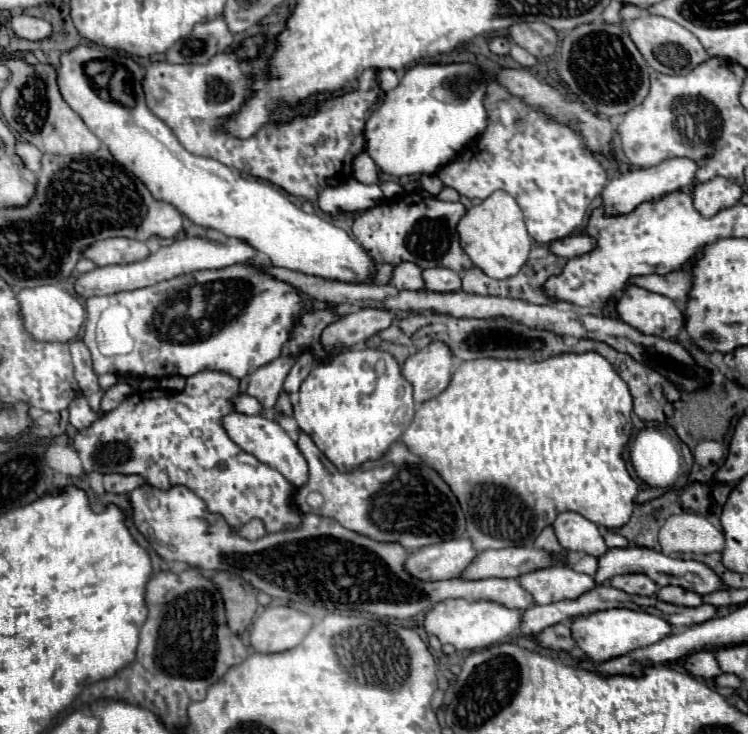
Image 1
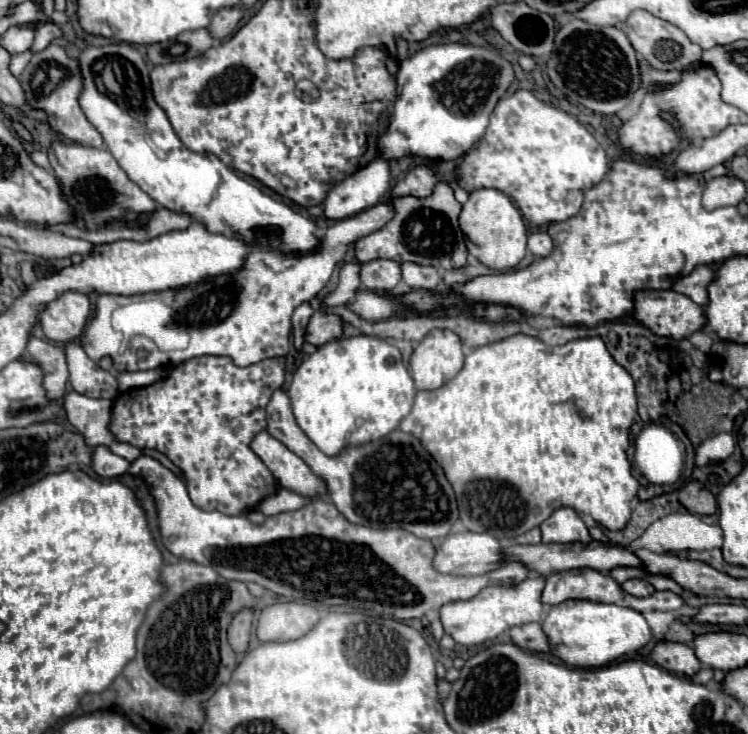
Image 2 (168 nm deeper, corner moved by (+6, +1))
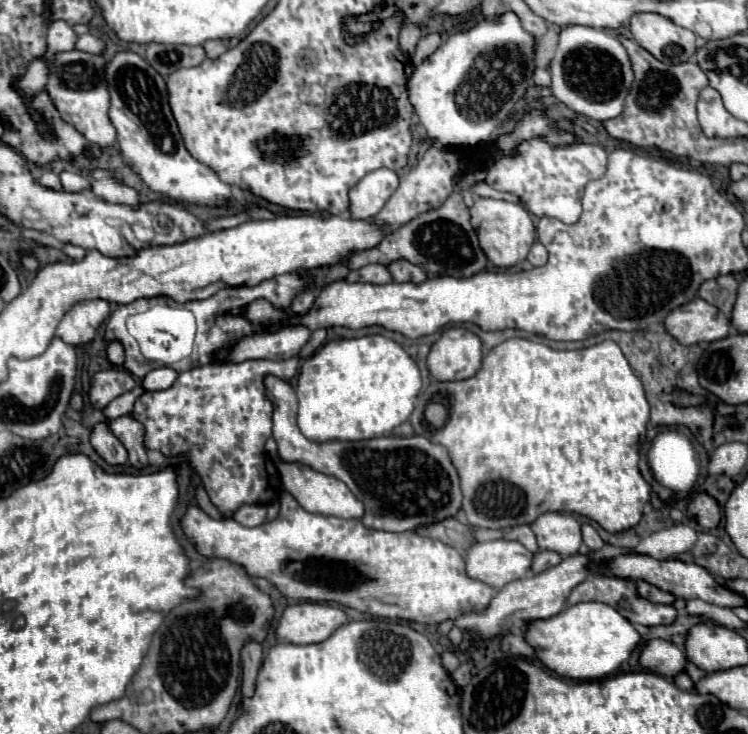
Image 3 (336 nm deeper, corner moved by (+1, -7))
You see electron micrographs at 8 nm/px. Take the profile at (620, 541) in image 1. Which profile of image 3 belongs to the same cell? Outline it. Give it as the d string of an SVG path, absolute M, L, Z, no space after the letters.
M583 523L583 525L581 525L581 535L583 535L583 543L585 543L585 547L587 547L587 549L597 551L597 549L601 549L601 547L603 547L603 539L599 537L599 533L597 533L591 525Z

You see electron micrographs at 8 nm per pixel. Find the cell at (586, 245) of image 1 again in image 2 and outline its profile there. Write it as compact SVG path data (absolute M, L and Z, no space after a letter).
M544 231L532 233L528 237L528 251L532 251L532 255L536 255L536 257L548 257L554 251L554 241Z

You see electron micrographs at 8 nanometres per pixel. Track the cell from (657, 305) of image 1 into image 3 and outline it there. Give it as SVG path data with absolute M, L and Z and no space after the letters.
M697 297L695 301L681 305L667 317L667 331L683 345L693 345L701 341L717 341L719 337L727 337L731 323L725 313L721 313L715 305Z

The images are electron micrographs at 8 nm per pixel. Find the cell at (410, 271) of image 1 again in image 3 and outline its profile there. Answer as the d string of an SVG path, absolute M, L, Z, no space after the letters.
M365 265L357 271L349 271L349 275L345 277L347 281L363 281L363 283L377 283L383 285L387 281L391 281L391 275L387 271L385 265Z

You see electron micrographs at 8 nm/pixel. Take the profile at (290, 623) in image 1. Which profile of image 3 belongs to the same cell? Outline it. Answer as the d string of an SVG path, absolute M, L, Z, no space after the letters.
M299 603L283 611L277 627L277 637L295 645L321 643L347 621L347 613L339 607L321 603Z

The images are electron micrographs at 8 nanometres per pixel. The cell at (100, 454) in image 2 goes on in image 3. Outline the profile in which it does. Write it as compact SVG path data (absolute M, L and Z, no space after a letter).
M97 423L91 429L91 445L109 465L123 465L127 461L127 449L123 443L111 433L107 423Z

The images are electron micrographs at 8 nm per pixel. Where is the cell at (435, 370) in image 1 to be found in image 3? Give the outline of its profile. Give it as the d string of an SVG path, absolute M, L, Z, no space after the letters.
M451 327L431 347L427 357L429 373L437 381L457 381L473 377L483 361L481 339L463 327Z

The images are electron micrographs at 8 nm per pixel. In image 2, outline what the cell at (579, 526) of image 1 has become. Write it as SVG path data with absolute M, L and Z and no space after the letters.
M570 507L556 509L542 525L542 541L544 543L592 543L588 527L578 517L578 513Z

